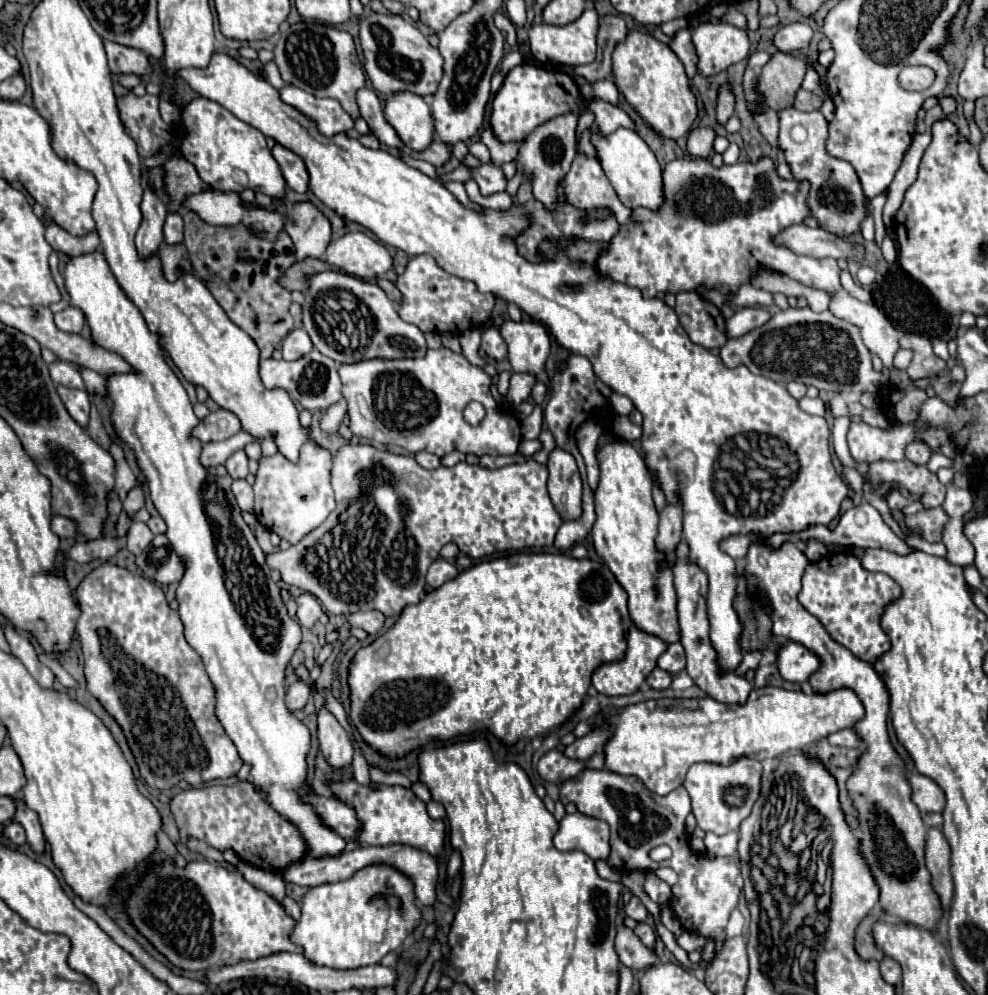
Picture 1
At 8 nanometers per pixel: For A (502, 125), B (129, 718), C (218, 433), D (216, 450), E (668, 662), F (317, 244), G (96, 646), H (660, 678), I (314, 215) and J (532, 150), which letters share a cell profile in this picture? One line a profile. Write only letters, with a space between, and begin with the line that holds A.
A
B G
C
D
E
F I
H
J

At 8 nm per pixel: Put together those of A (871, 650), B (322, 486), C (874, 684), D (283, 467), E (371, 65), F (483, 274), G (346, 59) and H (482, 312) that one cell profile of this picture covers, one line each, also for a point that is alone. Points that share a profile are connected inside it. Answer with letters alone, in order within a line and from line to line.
A
B D
C
E
F
G
H

